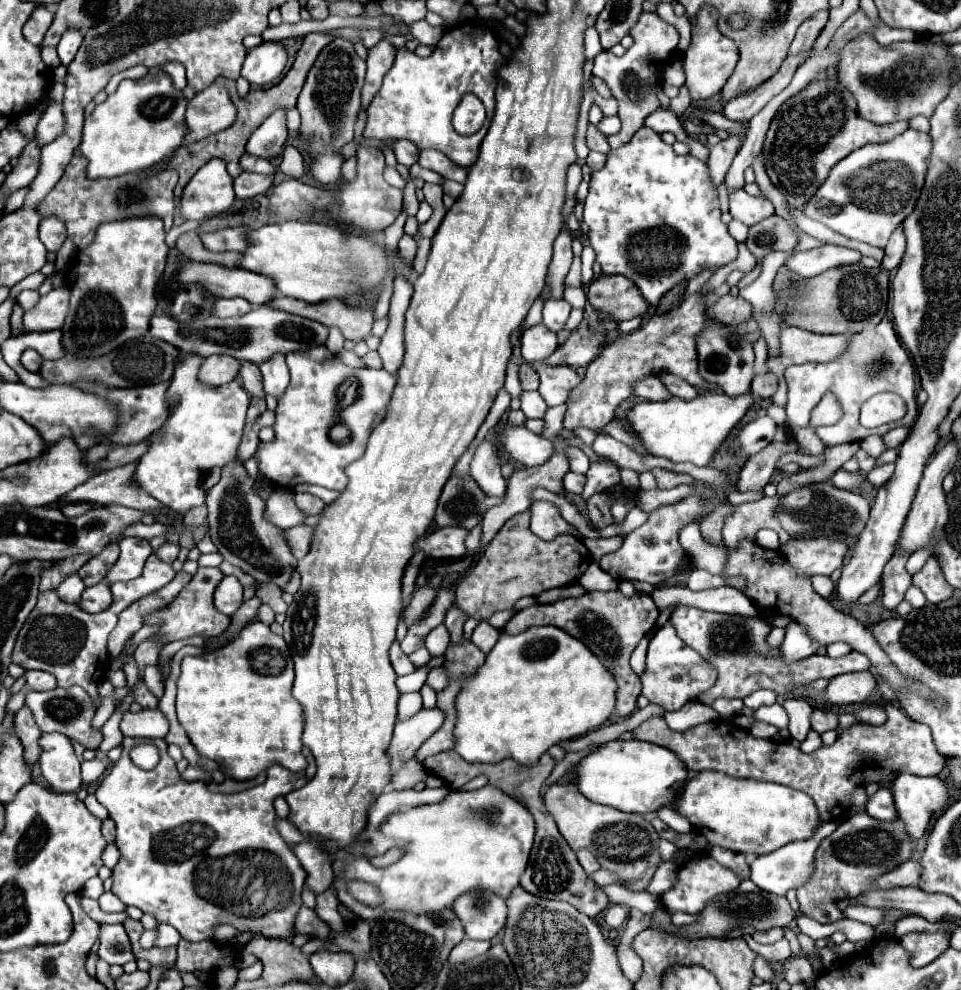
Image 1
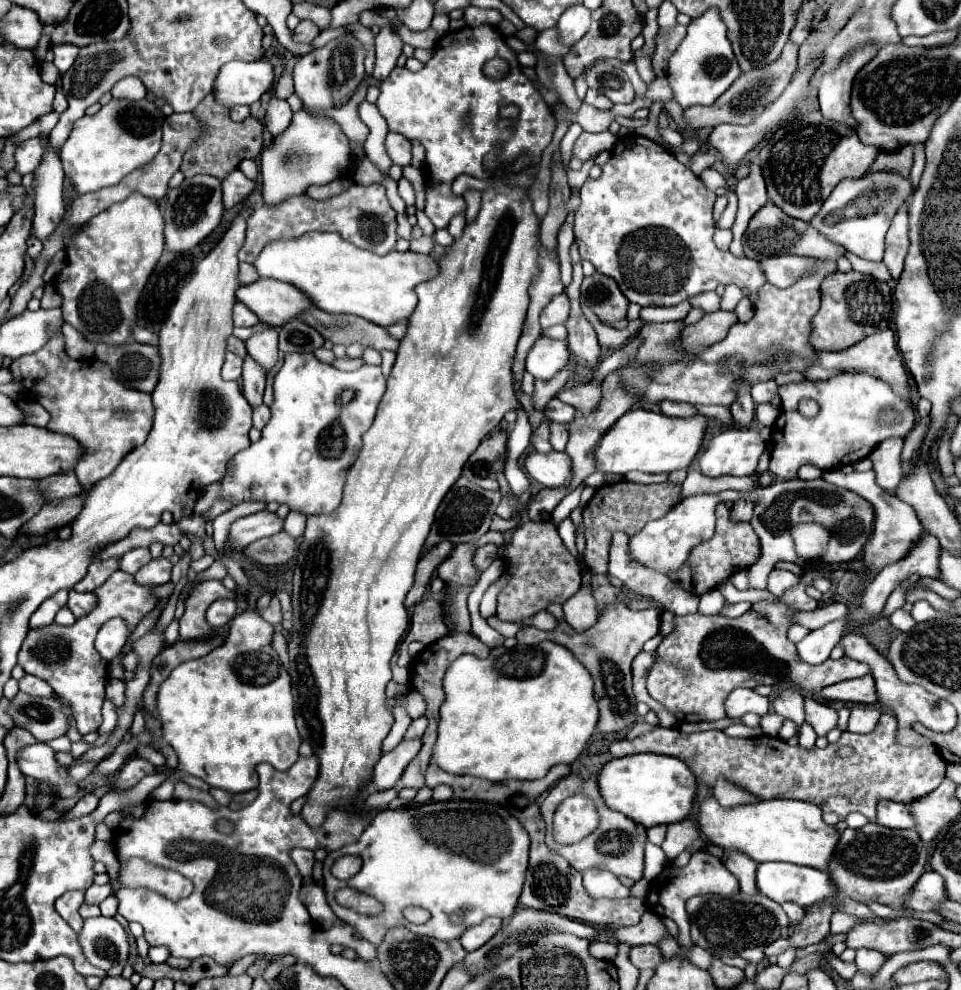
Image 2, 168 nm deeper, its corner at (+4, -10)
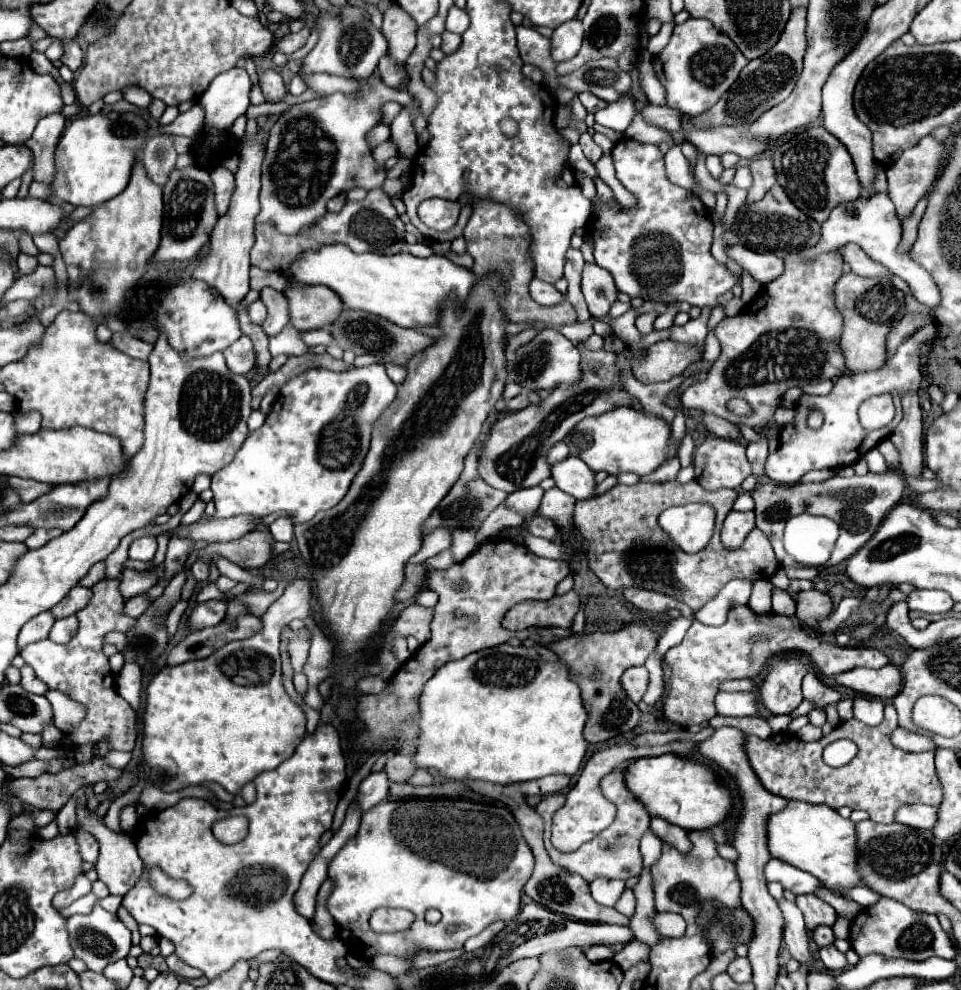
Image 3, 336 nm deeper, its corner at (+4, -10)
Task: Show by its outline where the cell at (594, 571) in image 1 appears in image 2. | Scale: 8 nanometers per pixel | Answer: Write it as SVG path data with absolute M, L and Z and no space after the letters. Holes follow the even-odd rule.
M725 603L725 607L721 609L719 615L723 615L723 617L739 617L745 611L749 611L749 607L751 607L751 603Z

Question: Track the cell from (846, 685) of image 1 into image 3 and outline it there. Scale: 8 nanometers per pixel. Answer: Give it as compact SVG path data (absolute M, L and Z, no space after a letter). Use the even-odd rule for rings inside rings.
M885 665L881 669L853 669L837 675L837 683L879 699L891 699L901 691L901 671L895 665Z

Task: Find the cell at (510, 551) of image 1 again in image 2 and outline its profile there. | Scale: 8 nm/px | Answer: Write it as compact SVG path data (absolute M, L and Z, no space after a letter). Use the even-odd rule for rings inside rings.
M519 523L511 535L511 541L501 547L501 555L507 563L507 585L497 597L497 617L501 621L531 617L553 601L565 603L581 587L581 565L567 551L553 523Z

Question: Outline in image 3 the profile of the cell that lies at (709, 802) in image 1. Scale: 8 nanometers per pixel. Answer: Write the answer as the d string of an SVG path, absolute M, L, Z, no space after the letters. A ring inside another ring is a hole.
M789 801L789 805L771 815L767 823L769 851L803 871L815 875L835 895L849 899L845 893L861 885L857 871L857 831L851 819L843 819L835 809L827 805L811 805L803 801Z

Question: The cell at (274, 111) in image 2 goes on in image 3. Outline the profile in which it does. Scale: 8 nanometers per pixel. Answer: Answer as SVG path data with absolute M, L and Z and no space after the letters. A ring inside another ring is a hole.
M267 69L259 75L259 87L263 89L265 97L269 103L277 103L285 97L287 89L285 89L285 83L281 79L281 75L275 71L275 69Z

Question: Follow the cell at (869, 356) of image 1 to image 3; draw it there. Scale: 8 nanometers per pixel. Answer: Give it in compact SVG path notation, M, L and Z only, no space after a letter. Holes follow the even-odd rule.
M935 324L926 325L902 343L891 361L881 369L881 371L867 371L867 373L849 373L841 377L833 391L825 397L815 397L815 395L803 395L803 399L797 405L797 419L795 423L783 427L781 431L781 445L775 453L769 453L767 457L767 477L777 483L777 485L795 485L801 481L801 477L813 469L841 469L845 465L853 465L857 459L861 459L869 449L873 449L881 439L889 437L893 429L899 425L903 411L901 411L901 391L903 378L908 378L908 385L914 385L914 390L919 390L924 378L921 370L922 349L928 346L930 340L936 333ZM881 393L891 393L895 401L895 419L877 431L867 431L861 427L857 409L861 401L865 401L871 395L881 395ZM811 409L817 409L823 413L825 423L821 429L809 429L807 427L807 415Z

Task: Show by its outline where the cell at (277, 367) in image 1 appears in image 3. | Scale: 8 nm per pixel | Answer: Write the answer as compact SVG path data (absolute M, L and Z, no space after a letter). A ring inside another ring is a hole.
M271 287L261 289L261 299L263 299L263 303L267 305L267 311L269 311L267 321L263 323L263 329L269 337L273 337L289 323L289 303L287 303L283 293L279 293Z

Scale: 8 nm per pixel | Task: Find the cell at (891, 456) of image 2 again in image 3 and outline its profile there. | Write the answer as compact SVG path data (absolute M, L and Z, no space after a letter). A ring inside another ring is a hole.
M883 439L877 445L877 449L884 456L889 467L899 467L899 453L889 439Z

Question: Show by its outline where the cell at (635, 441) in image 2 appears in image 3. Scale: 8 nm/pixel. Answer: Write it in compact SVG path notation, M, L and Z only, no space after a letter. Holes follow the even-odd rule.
M617 407L603 415L585 417L565 437L573 457L581 457L593 471L607 471L609 475L637 473L649 475L661 463L677 455L677 447L669 447L671 427L659 419L649 417L631 407Z

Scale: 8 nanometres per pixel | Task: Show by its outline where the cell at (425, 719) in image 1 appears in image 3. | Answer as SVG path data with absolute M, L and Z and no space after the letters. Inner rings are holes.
M385 771L371 773L369 777L365 777L361 781L355 803L359 805L361 811L369 811L371 807L375 807L383 799L387 799L387 795L389 795L389 779L387 779Z

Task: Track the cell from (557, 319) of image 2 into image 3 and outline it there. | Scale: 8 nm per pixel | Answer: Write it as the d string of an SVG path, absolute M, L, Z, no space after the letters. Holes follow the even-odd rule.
M535 279L529 283L529 291L533 295L533 299L545 307L551 307L551 305L557 305L561 303L561 299L565 299L553 283L547 283L547 281L541 281L541 279Z

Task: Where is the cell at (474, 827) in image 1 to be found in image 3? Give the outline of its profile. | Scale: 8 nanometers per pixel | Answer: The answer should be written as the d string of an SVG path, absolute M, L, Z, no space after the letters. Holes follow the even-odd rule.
M447 797L391 799L363 813L359 833L335 855L333 863L329 865L333 891L329 895L327 909L339 929L361 943L361 955L365 959L373 959L381 953L409 957L417 947L425 951L451 951L461 949L469 937L481 933L491 923L511 921L519 913L521 891L531 873L533 853L523 839L513 813L507 807ZM379 907L403 907L413 911L413 927L409 927L409 931L383 935L371 931L369 917ZM431 907L439 909L443 915L437 925L429 925L425 921L425 911Z

